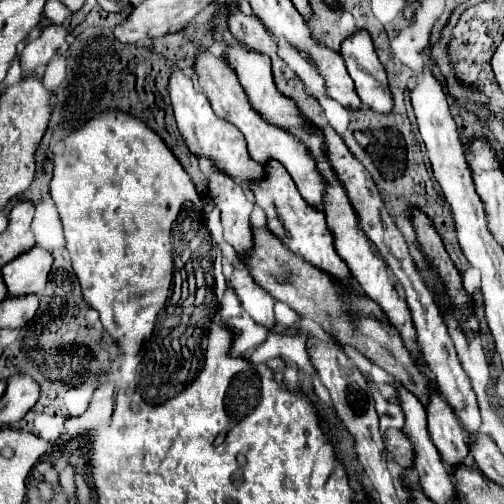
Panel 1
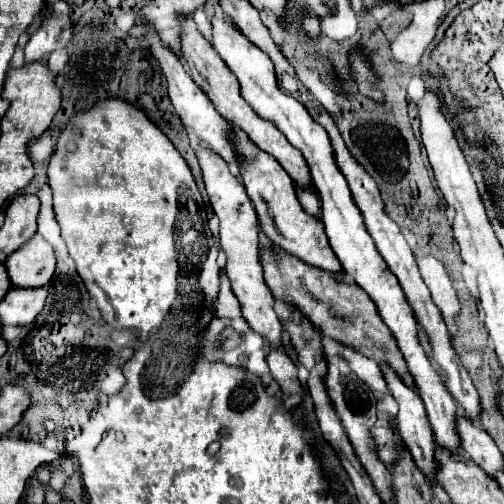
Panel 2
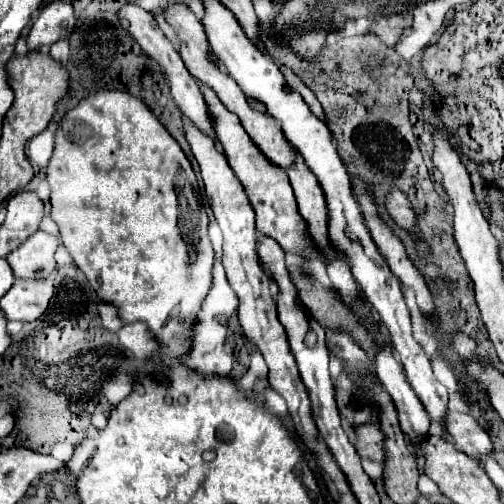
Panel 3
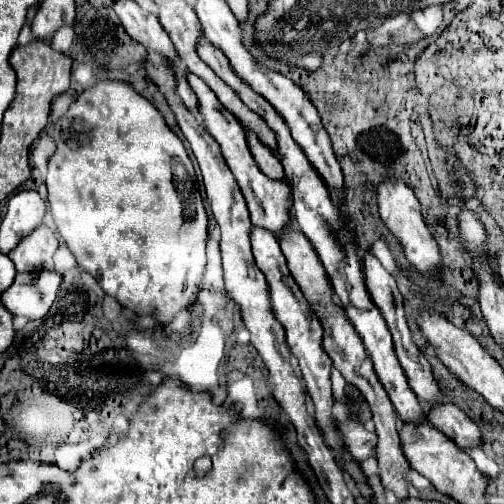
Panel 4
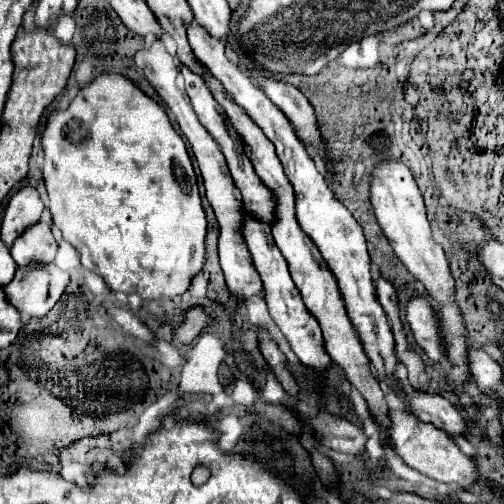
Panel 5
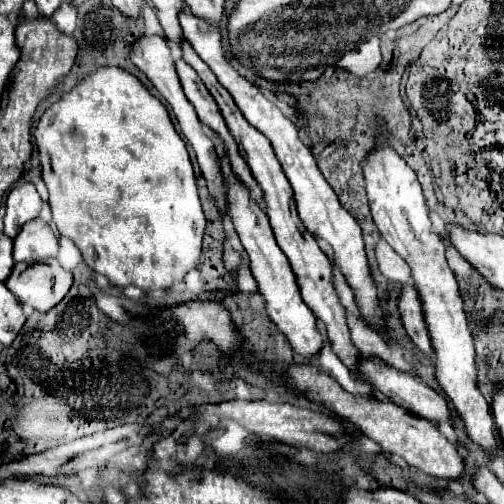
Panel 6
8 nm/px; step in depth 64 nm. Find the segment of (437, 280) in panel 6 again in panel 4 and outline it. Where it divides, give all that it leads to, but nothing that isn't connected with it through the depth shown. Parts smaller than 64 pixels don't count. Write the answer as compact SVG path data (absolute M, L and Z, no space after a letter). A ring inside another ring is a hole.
M382 180L378 186L378 206L380 206L380 216L386 222L386 226L390 228L390 232L400 240L400 244L404 246L404 254L406 258L420 270L426 274L434 274L440 266L440 250L436 240L430 236L430 230L420 214L420 204L418 198L414 196L412 188L408 184L404 184L402 180Z

